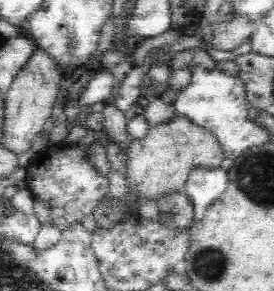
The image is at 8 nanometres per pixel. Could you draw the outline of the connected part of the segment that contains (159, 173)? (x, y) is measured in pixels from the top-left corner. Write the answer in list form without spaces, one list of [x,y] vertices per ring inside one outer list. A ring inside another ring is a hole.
[[[177,116],[159,127],[152,127],[140,139],[132,139],[125,147],[126,182],[121,196],[106,192],[94,207],[93,218],[98,229],[112,229],[120,223],[140,222],[142,199],[157,203],[158,199],[177,194],[186,185],[192,171],[199,168],[221,168],[225,160],[222,148],[206,130],[196,127],[187,119]]]

